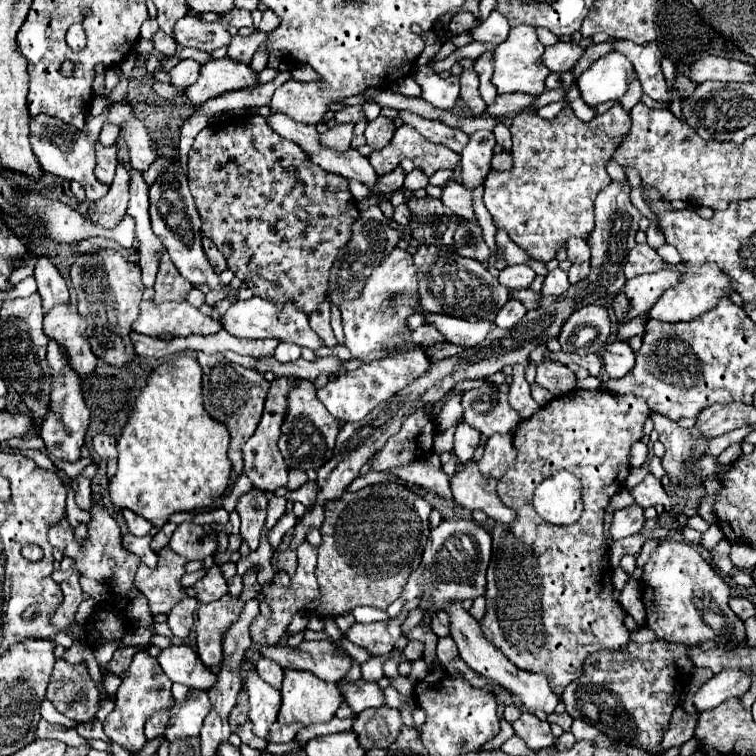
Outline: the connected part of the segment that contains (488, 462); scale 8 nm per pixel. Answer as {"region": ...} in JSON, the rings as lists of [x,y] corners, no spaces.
{"region":[[[496,433],[488,439],[478,469],[484,477],[502,479],[506,469],[514,463],[514,457],[518,457],[518,449],[514,447],[512,433]]]}

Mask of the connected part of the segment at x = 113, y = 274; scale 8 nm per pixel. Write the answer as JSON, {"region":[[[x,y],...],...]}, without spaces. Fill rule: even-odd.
{"region":[[[98,249],[96,253],[80,253],[70,267],[72,287],[78,293],[78,313],[86,319],[86,337],[92,351],[110,365],[124,365],[134,357],[130,341],[130,325],[138,317],[138,303],[144,285],[140,281],[140,265],[128,263],[114,249]]]}

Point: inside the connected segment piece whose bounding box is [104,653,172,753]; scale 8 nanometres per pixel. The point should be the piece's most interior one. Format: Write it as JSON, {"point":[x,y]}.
{"point":[145,689]}

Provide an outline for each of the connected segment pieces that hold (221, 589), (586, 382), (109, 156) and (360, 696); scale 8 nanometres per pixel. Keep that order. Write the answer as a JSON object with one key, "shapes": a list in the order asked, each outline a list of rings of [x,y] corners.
{"shapes":[[[[212,567],[196,585],[190,589],[190,597],[196,597],[200,603],[214,603],[222,595],[226,595],[226,579],[222,577],[218,567]]],[[[588,375],[586,379],[578,379],[578,381],[576,381],[576,389],[590,389],[590,391],[598,391],[600,387],[602,387],[600,377],[592,377],[592,375]]],[[[96,143],[96,169],[94,175],[98,181],[110,185],[116,171],[116,147],[102,147]]],[[[354,681],[354,683],[344,683],[342,693],[346,697],[346,703],[352,707],[354,713],[360,713],[370,707],[382,707],[386,705],[384,691],[378,687],[378,683],[368,683],[368,681]]]]}

